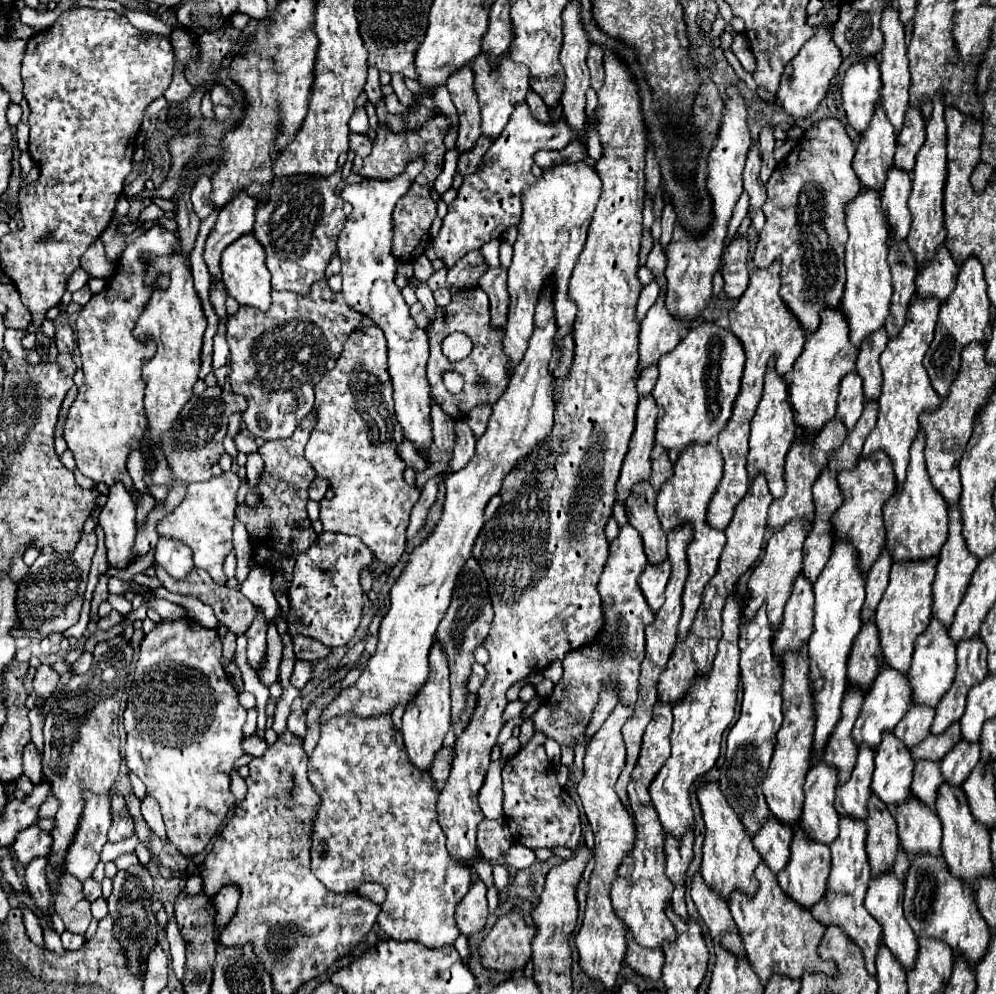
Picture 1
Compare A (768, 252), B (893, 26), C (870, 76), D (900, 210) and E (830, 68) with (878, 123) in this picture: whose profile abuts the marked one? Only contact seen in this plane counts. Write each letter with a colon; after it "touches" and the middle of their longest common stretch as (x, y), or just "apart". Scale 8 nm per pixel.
A: touches (854, 169)
B: touches (888, 117)
C: touches (871, 118)
D: touches (885, 178)
E: apart

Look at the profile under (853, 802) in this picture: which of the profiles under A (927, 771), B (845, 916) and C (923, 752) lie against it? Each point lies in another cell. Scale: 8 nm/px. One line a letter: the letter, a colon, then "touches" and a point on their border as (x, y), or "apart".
A: apart
B: touches (852, 816)
C: apart

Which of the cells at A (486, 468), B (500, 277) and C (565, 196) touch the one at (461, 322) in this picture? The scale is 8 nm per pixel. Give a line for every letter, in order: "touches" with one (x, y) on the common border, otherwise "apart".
A: touches (503, 390)
B: touches (489, 307)
C: touches (504, 351)

